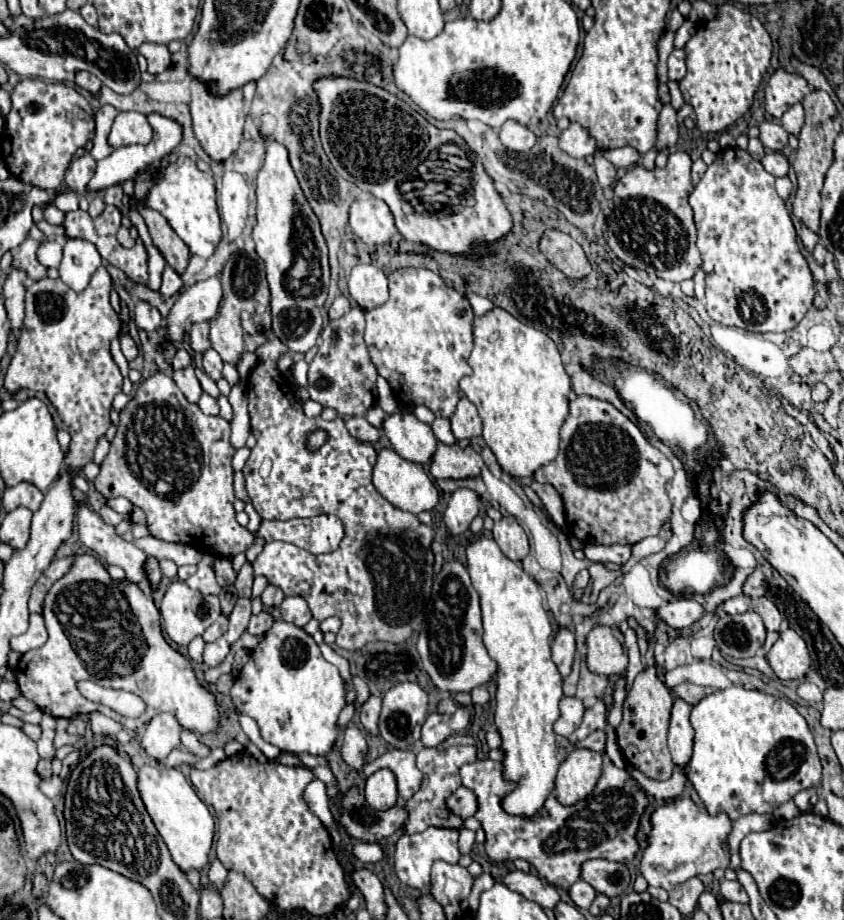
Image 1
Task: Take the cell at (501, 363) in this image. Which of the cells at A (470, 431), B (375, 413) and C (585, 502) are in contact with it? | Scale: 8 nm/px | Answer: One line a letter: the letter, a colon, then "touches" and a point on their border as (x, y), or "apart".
A: touches (477, 412)
B: apart
C: touches (558, 442)

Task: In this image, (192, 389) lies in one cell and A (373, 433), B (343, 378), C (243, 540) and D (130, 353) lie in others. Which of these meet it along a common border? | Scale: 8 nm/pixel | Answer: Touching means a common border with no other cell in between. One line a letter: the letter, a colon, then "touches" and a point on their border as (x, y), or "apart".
A: apart
B: apart
C: touches (181, 391)
D: apart

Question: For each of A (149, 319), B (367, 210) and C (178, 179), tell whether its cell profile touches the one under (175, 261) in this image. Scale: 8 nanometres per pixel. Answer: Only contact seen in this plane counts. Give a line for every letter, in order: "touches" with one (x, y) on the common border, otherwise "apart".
A: apart
B: apart
C: touches (168, 225)

